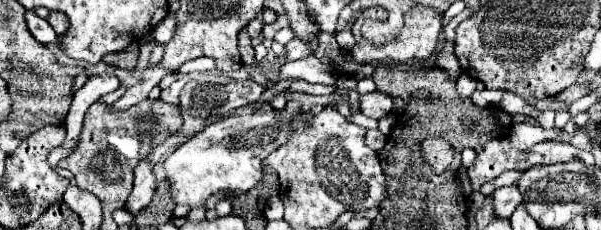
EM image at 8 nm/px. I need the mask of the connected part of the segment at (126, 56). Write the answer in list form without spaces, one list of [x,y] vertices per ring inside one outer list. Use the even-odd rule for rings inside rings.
[[[133,42],[129,44],[123,52],[111,52],[105,58],[105,62],[109,64],[115,64],[115,66],[121,66],[121,68],[135,68],[135,62],[137,62],[137,56],[139,56],[139,44]]]

